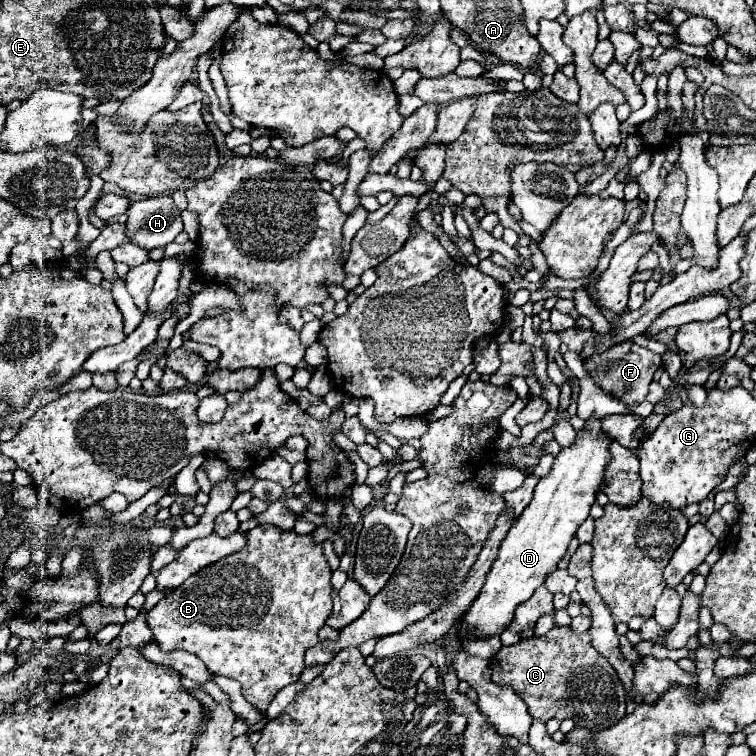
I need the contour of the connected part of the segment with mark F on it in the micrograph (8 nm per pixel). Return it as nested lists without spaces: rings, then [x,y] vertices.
[[[620,343],[584,359],[584,367],[596,385],[626,405],[638,405],[646,399],[648,385],[652,383],[652,375],[660,365],[662,365],[660,355],[632,343]]]

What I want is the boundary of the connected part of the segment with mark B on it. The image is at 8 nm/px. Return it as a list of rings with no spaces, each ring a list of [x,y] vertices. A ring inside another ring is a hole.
[[[258,525],[248,531],[246,549],[200,569],[180,587],[168,591],[168,597],[144,615],[162,651],[182,649],[194,653],[206,663],[210,673],[240,681],[248,703],[264,713],[284,685],[300,679],[304,671],[304,653],[318,643],[318,631],[326,625],[332,611],[330,575],[332,569],[322,547],[314,545],[310,535],[280,531],[274,525]]]

